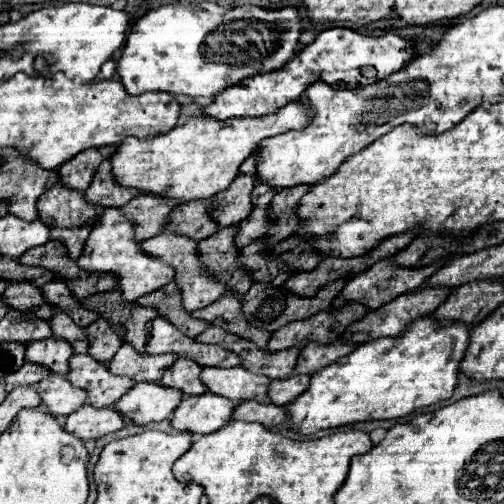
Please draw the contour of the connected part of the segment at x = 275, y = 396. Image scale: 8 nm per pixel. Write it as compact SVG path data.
M294 374L284 380L272 380L272 388L268 390L270 400L274 404L288 404L308 388L308 382L310 382L310 374Z

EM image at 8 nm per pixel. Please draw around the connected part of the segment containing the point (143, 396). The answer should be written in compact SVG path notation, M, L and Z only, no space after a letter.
M138 382L114 408L136 424L148 424L170 418L180 400L182 392L176 388L162 386L160 382Z

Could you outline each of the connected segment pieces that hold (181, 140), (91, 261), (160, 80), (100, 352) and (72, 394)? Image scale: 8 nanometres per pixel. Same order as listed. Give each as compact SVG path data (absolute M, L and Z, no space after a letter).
M290 102L274 114L260 118L228 118L216 120L210 116L192 116L184 126L152 138L126 138L120 152L112 156L112 172L118 184L138 188L146 194L190 202L212 198L226 190L238 174L240 164L258 150L260 142L290 130L302 130L310 124L312 112L302 102Z
M108 208L96 228L90 232L90 238L86 240L82 256L76 260L80 268L94 270L94 272L112 272L120 278L120 290L124 300L134 302L140 296L162 288L164 284L174 280L174 268L170 264L164 264L160 256L146 254L136 240L136 224L120 210L120 208Z
M212 2L190 6L160 6L158 10L150 10L132 26L132 32L126 38L126 48L118 60L118 74L120 80L124 82L126 92L144 94L148 90L150 92L160 90L172 92L176 96L188 94L192 98L216 96L218 92L236 86L248 76L270 72L272 68L260 62L222 64L204 60L202 54L204 38L218 26L228 22L230 22L228 10Z
M98 318L96 322L92 322L86 328L86 332L88 332L88 340L92 340L88 354L100 362L112 360L112 356L124 342L120 340L120 336L116 334L116 330L112 328L112 324L106 318Z
M58 374L40 380L38 392L42 404L54 416L68 416L76 412L88 398L88 392L84 388L76 388L70 380L66 380L66 376L58 376Z

